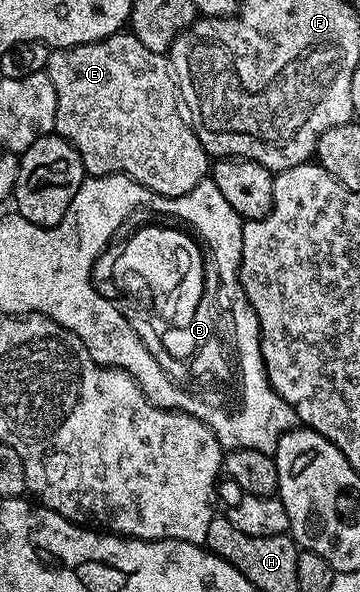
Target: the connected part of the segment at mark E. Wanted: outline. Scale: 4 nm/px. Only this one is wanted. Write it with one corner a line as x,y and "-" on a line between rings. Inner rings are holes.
119,32
99,42
89,42
83,46
74,46
70,49
51,49
50,59
46,62
45,73
49,74
52,84
56,88
54,133
61,138
68,139
74,145
87,175
115,176
114,174
127,174
132,181
139,182
144,189
150,190
146,192
160,198
184,198
193,195
197,191
194,189
201,184
202,177
205,174
207,177
212,166
212,158
194,134
193,126
189,125
184,117
184,110
180,105
178,83
174,81
174,72
170,69
170,60
166,54
157,54
152,52
152,48
144,48
144,44
140,44
140,40
134,34

